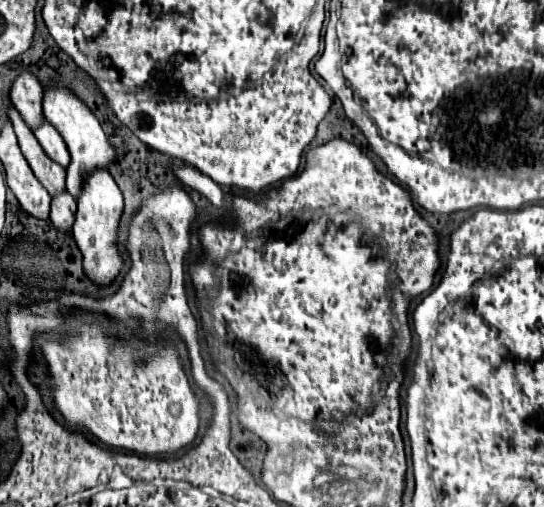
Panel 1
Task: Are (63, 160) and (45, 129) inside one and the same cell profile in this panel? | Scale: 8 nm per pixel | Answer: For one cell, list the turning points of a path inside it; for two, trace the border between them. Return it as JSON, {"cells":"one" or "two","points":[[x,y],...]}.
{"cells":"one","points":[[61,154]]}

